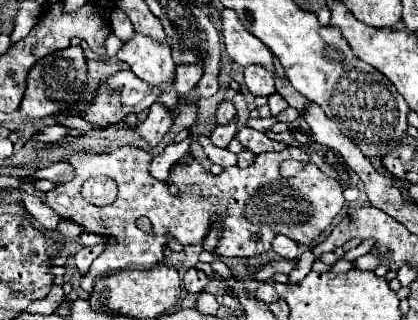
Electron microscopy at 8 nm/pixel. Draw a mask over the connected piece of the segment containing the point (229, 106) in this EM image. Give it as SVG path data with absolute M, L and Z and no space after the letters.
M222 100L218 104L218 108L216 108L216 122L218 124L226 124L226 122L230 122L234 118L234 114L236 114L234 104L230 100Z

